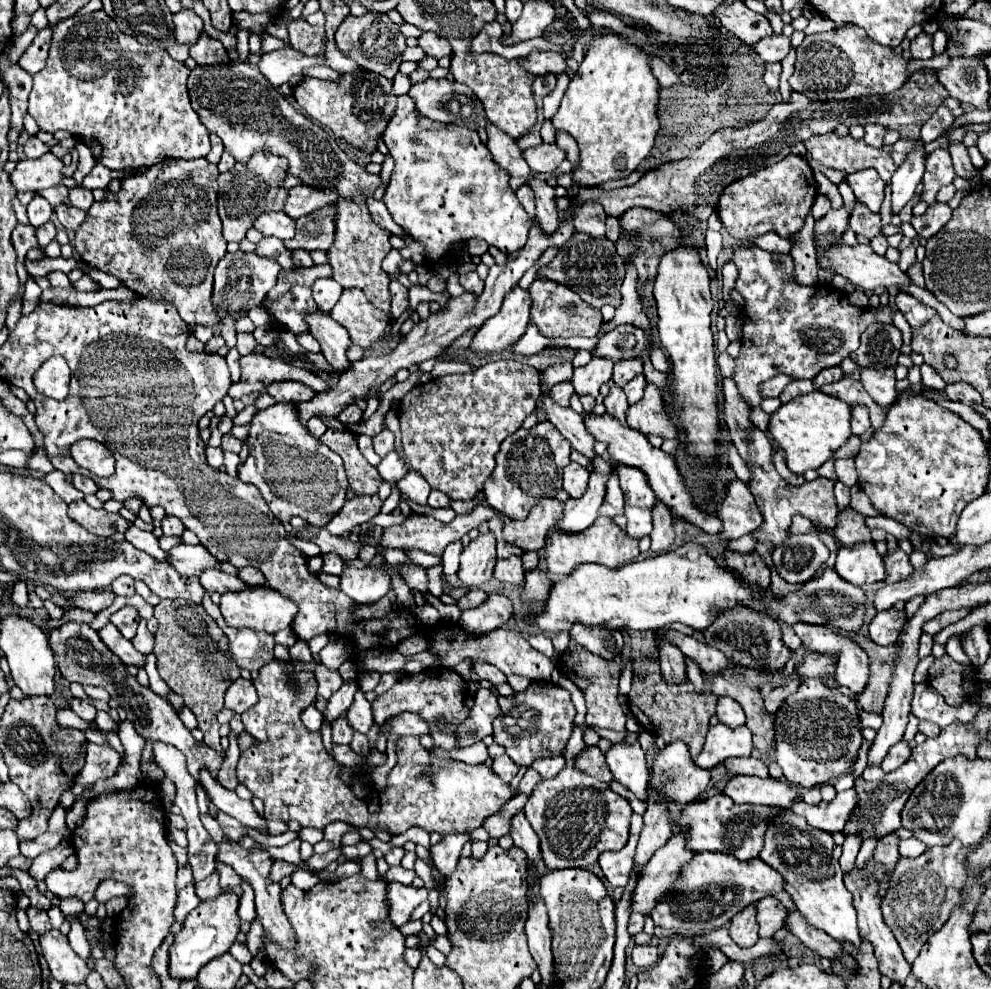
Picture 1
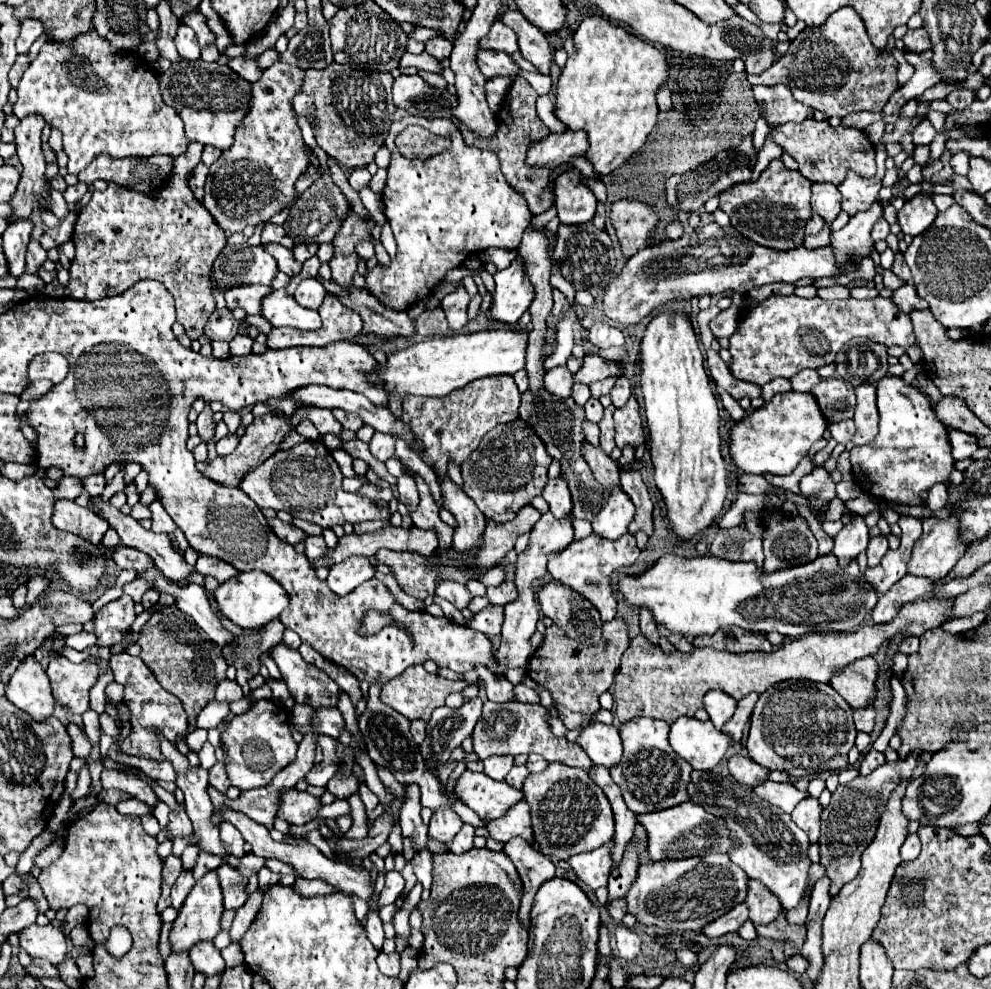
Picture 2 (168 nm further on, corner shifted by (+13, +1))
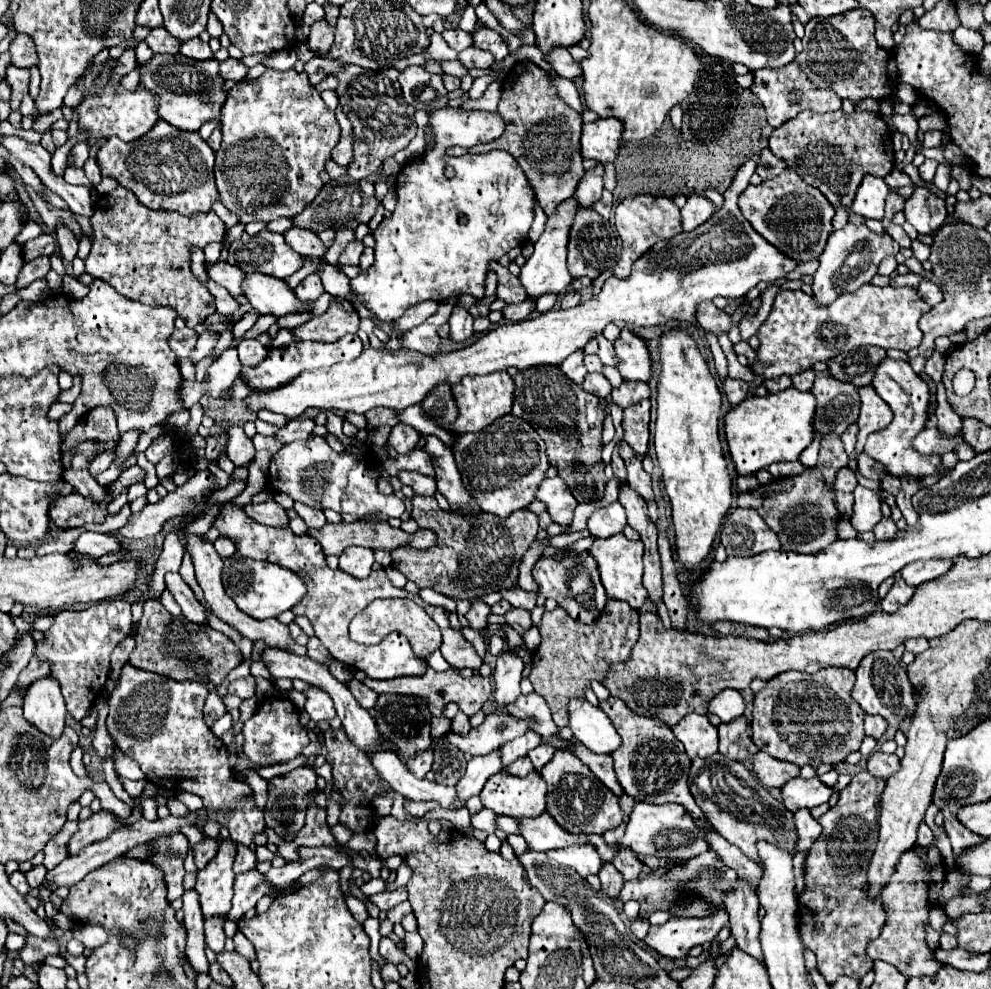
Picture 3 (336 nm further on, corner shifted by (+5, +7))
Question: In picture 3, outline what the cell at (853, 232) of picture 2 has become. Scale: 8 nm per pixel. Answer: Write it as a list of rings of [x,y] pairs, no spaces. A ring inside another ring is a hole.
[[[847,223],[843,229],[833,231],[823,255],[819,257],[819,269],[813,275],[813,297],[817,299],[817,305],[829,305],[843,293],[853,293],[861,285],[869,283],[871,277],[877,273],[879,263],[889,257],[897,255],[899,245],[889,235],[877,235],[867,225],[853,225]]]

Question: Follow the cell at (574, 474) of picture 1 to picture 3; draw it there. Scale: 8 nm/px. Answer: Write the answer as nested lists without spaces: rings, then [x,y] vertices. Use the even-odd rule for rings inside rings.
[[[561,477],[545,479],[537,489],[537,501],[545,503],[547,513],[551,515],[553,523],[569,525],[573,519],[573,511],[577,507],[575,497],[569,493],[567,485],[561,481]]]

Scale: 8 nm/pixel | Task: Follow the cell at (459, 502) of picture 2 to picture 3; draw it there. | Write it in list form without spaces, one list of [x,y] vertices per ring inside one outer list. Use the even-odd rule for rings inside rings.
[[[427,435],[427,451],[431,453],[431,459],[433,459],[437,491],[447,497],[449,505],[463,507],[467,503],[473,503],[473,497],[467,493],[467,489],[461,483],[461,475],[455,465],[453,451],[447,445],[443,445],[437,437],[431,437],[431,435]]]

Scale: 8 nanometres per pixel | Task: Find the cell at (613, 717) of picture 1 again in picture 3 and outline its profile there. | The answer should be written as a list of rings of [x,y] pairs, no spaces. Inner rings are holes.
[[[609,599],[605,613],[601,613],[593,625],[579,625],[579,621],[573,621],[565,609],[557,607],[543,613],[537,629],[541,633],[541,643],[533,653],[529,681],[533,683],[535,693],[547,701],[553,721],[559,727],[565,727],[569,721],[569,699],[583,697],[583,689],[589,687],[589,681],[603,681],[613,663],[629,659],[629,653],[639,639],[639,613],[625,601]]]

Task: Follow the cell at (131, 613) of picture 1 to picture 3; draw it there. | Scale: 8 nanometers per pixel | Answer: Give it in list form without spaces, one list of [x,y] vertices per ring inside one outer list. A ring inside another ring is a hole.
[[[123,599],[89,605],[81,611],[77,607],[59,609],[53,613],[53,625],[45,631],[45,639],[35,643],[35,657],[47,661],[53,677],[67,703],[67,711],[75,721],[81,721],[105,687],[109,677],[109,655],[129,635],[131,603]]]

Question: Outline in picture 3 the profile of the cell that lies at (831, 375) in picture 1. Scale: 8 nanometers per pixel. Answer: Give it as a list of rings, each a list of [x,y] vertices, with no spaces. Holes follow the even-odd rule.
[[[807,369],[803,373],[797,373],[791,377],[793,381],[793,387],[799,389],[799,391],[811,391],[813,387],[813,381],[815,381],[815,371],[813,369]]]

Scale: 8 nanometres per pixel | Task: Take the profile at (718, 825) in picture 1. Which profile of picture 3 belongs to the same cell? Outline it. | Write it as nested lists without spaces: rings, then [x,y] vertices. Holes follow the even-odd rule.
[[[637,803],[627,819],[625,835],[619,839],[621,845],[633,849],[635,853],[649,853],[657,857],[669,857],[673,861],[685,861],[709,851],[705,843],[705,831],[697,827],[691,815],[677,803]]]

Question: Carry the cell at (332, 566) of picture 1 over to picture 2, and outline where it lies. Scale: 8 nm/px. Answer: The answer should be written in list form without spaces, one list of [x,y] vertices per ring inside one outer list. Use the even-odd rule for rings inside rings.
[[[307,537],[305,539],[305,555],[313,561],[317,557],[323,557],[327,553],[327,545],[323,537]]]

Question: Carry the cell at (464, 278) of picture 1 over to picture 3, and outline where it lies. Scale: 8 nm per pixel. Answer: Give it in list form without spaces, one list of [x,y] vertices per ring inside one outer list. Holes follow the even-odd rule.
[[[455,307],[449,317],[449,337],[453,341],[465,341],[471,335],[473,335],[473,317],[463,307]]]

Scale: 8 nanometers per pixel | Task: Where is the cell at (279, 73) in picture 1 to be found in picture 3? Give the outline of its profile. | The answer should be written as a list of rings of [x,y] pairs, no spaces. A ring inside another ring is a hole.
[[[227,59],[221,63],[221,77],[225,79],[233,79],[233,81],[241,81],[247,75],[247,67],[239,61],[239,59]]]

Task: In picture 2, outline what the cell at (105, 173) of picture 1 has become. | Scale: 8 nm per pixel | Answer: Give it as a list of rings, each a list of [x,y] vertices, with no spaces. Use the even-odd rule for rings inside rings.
[[[99,155],[77,177],[87,185],[103,179],[135,191],[155,191],[165,183],[169,171],[171,159],[167,155],[155,155],[149,159],[113,159],[109,155]]]

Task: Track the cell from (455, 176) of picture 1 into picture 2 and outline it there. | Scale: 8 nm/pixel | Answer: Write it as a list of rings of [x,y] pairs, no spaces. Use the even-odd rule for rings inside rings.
[[[397,109],[393,113],[393,127],[389,127],[389,139],[385,139],[385,147],[391,151],[391,163],[387,167],[387,183],[383,189],[383,211],[397,239],[397,257],[391,261],[389,267],[383,269],[377,265],[365,275],[369,293],[373,293],[387,307],[397,311],[405,311],[413,303],[423,301],[431,293],[431,289],[439,281],[443,281],[443,275],[449,269],[459,267],[469,253],[485,251],[489,247],[517,249],[523,231],[533,217],[525,199],[505,181],[499,169],[499,159],[493,151],[469,147],[463,143],[463,139],[451,139],[451,149],[439,155],[431,155],[427,159],[411,161],[397,155],[393,143],[397,137],[397,127],[401,127],[401,123],[409,123],[409,119],[413,119],[411,113]]]

